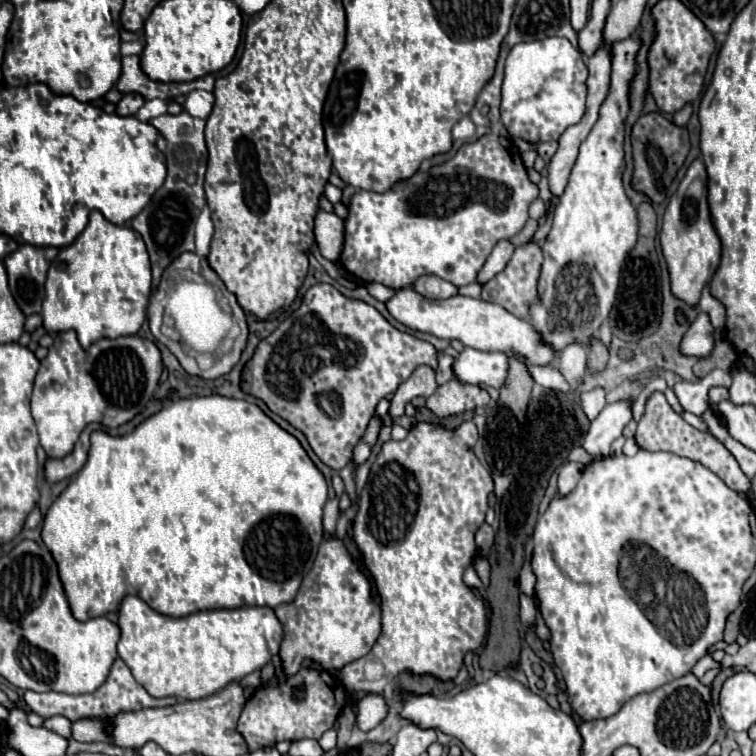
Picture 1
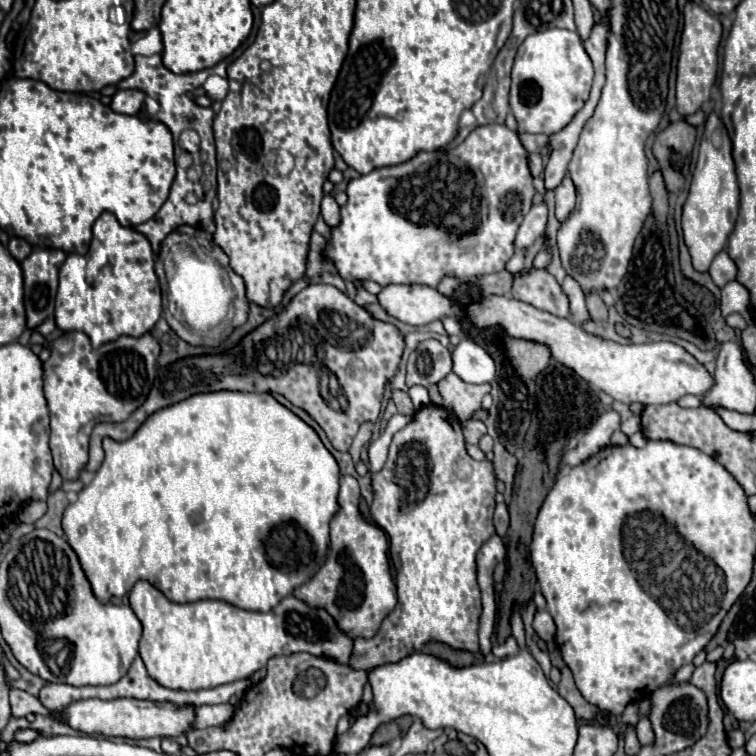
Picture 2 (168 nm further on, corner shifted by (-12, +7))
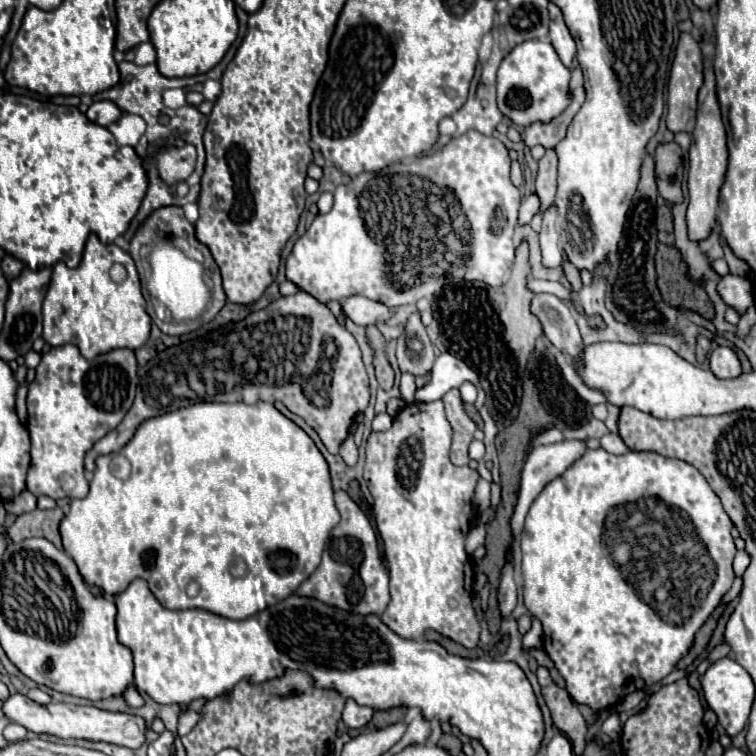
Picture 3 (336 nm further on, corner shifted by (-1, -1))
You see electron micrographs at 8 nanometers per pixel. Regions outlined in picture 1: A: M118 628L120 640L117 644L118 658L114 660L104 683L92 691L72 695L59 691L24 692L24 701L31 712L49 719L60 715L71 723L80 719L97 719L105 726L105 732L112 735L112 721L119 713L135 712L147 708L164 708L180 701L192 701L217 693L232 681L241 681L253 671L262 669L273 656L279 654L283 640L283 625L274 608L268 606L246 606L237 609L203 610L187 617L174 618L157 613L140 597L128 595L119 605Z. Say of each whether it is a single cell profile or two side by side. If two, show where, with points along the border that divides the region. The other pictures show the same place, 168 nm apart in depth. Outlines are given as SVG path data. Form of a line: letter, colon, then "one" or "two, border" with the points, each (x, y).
A: two, border (118, 658), (125, 664), (133, 678), (152, 696), (174, 696), (179, 701)

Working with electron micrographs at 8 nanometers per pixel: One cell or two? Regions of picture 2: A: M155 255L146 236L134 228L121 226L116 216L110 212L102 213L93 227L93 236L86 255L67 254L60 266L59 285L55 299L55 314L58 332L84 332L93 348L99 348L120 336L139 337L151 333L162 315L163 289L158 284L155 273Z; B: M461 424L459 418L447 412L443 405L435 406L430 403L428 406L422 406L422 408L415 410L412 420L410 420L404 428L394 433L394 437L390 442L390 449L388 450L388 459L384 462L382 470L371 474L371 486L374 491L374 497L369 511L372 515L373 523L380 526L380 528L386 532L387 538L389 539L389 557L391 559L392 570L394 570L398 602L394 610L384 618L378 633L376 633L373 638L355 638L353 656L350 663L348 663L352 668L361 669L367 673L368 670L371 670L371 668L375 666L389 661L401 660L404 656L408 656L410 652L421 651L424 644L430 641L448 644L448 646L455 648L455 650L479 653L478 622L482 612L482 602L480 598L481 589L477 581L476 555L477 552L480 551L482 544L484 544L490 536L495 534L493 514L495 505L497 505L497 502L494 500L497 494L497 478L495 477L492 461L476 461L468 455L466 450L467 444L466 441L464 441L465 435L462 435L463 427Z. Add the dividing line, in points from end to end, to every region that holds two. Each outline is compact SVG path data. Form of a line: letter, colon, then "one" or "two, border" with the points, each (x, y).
A: one
B: one

